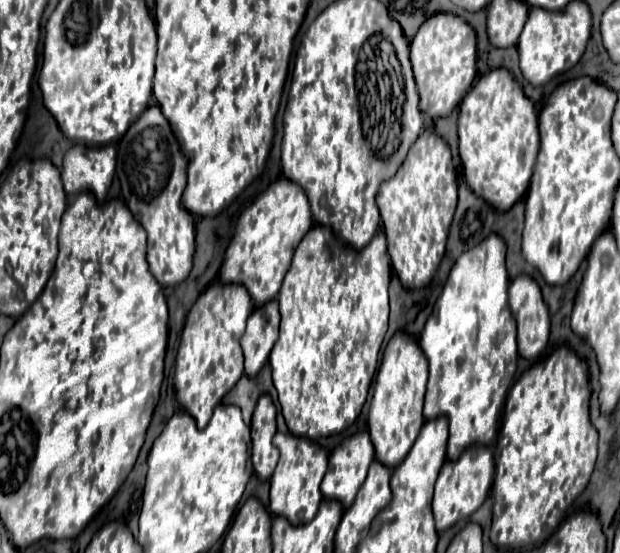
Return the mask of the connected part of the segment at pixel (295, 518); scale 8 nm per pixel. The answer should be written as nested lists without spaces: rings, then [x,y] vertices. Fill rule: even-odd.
[[[277,433],[273,443],[279,449],[281,459],[271,477],[271,515],[283,517],[295,527],[305,525],[317,515],[319,503],[323,499],[319,485],[327,471],[327,453],[317,443],[309,443],[309,439],[297,439],[295,435],[285,433]]]

